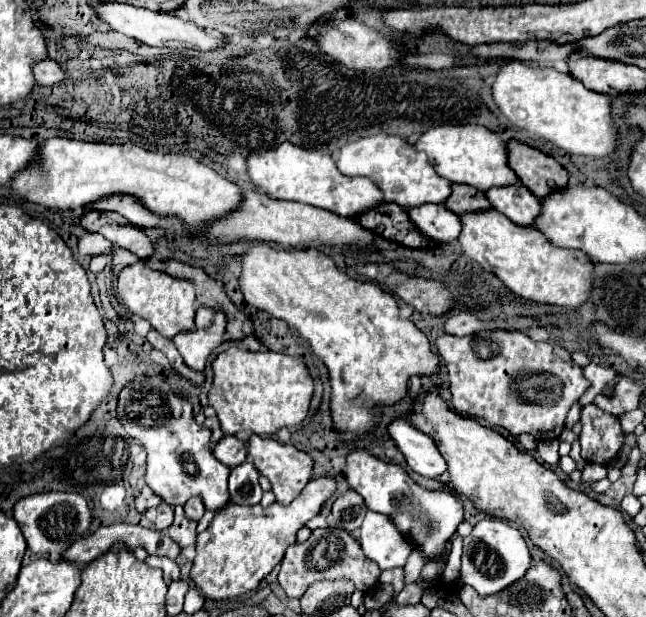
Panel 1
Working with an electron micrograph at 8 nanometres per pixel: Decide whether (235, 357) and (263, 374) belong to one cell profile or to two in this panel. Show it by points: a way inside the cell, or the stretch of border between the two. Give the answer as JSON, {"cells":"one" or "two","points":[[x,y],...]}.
{"cells":"one","points":[[252,362]]}

